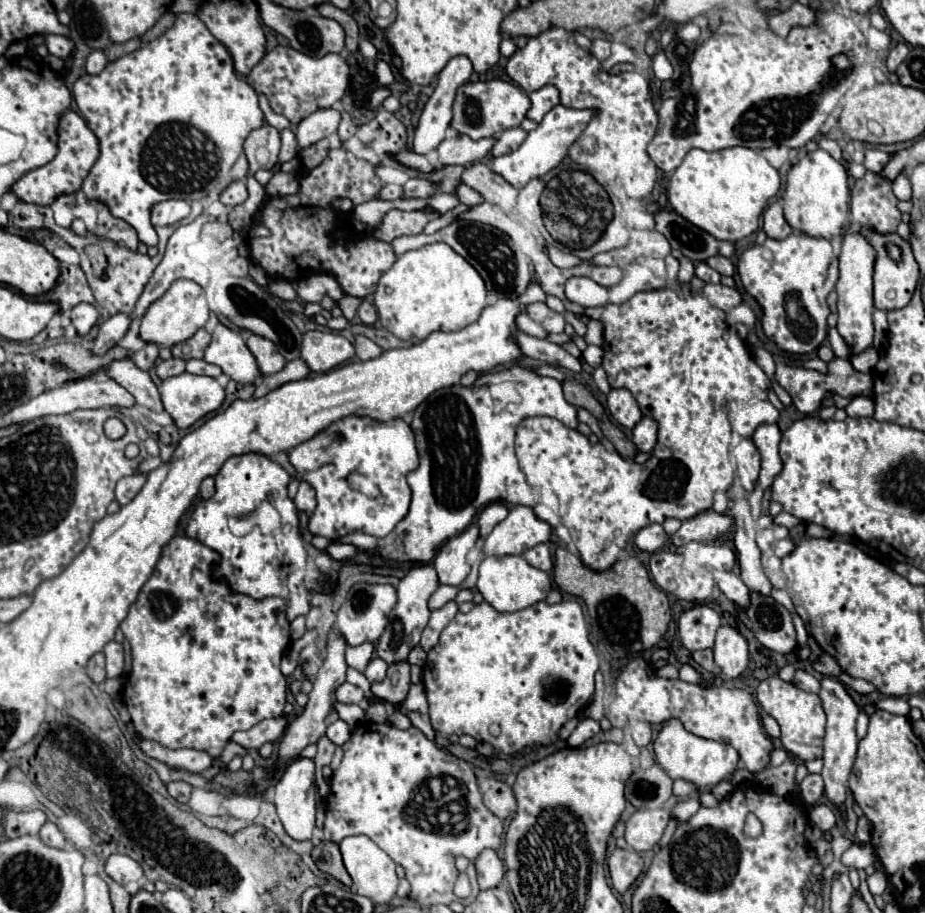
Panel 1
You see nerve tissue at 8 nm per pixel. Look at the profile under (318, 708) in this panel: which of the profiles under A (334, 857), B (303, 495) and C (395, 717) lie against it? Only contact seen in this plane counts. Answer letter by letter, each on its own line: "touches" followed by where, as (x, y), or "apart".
A: apart
B: apart
C: apart

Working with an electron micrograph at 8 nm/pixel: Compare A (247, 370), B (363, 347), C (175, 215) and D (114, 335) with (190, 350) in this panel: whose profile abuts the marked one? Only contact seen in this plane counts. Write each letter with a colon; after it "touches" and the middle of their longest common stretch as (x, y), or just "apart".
A: touches (207, 345)
B: apart
C: apart
D: apart

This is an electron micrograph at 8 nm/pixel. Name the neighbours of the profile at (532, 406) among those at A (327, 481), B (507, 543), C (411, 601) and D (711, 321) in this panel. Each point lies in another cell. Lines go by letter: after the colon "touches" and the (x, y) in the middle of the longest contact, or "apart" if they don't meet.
A: touches (410, 494)
B: touches (522, 504)
C: touches (420, 563)
D: touches (514, 443)

